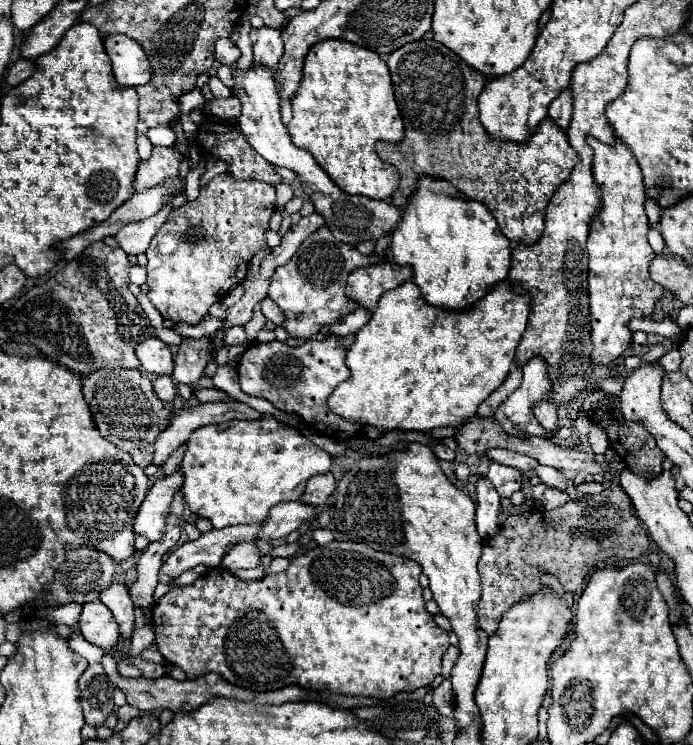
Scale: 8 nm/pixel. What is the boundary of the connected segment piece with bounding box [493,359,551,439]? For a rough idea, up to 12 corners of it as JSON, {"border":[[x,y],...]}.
{"border":[[541,359],[523,367],[521,387],[499,405],[495,419],[519,439],[545,437],[533,405],[551,383]]}

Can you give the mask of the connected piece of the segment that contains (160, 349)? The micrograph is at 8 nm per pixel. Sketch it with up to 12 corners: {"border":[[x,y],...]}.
{"border":[[159,339],[135,349],[141,367],[155,375],[173,373],[173,353]]}

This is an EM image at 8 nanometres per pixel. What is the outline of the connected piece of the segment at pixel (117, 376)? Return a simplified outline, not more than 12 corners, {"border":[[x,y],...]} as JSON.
{"border":[[139,369],[79,375],[99,433],[139,467],[173,417]]}

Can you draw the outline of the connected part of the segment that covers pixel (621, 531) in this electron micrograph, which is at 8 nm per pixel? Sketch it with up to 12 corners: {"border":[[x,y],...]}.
{"border":[[621,487],[511,515],[479,559],[479,627],[555,575],[635,561],[649,535]]}

